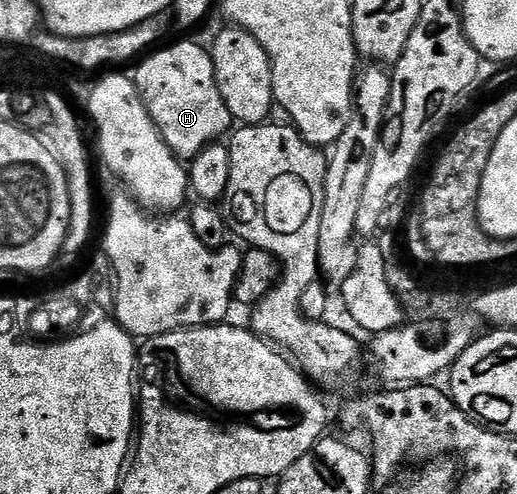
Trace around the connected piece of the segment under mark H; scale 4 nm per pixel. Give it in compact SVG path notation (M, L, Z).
M181 41L178 45L160 49L150 52L136 66L137 90L169 150L179 159L192 159L208 145L224 138L230 132L229 125L234 124L234 119L219 95L213 54L206 46L204 49L193 41Z

